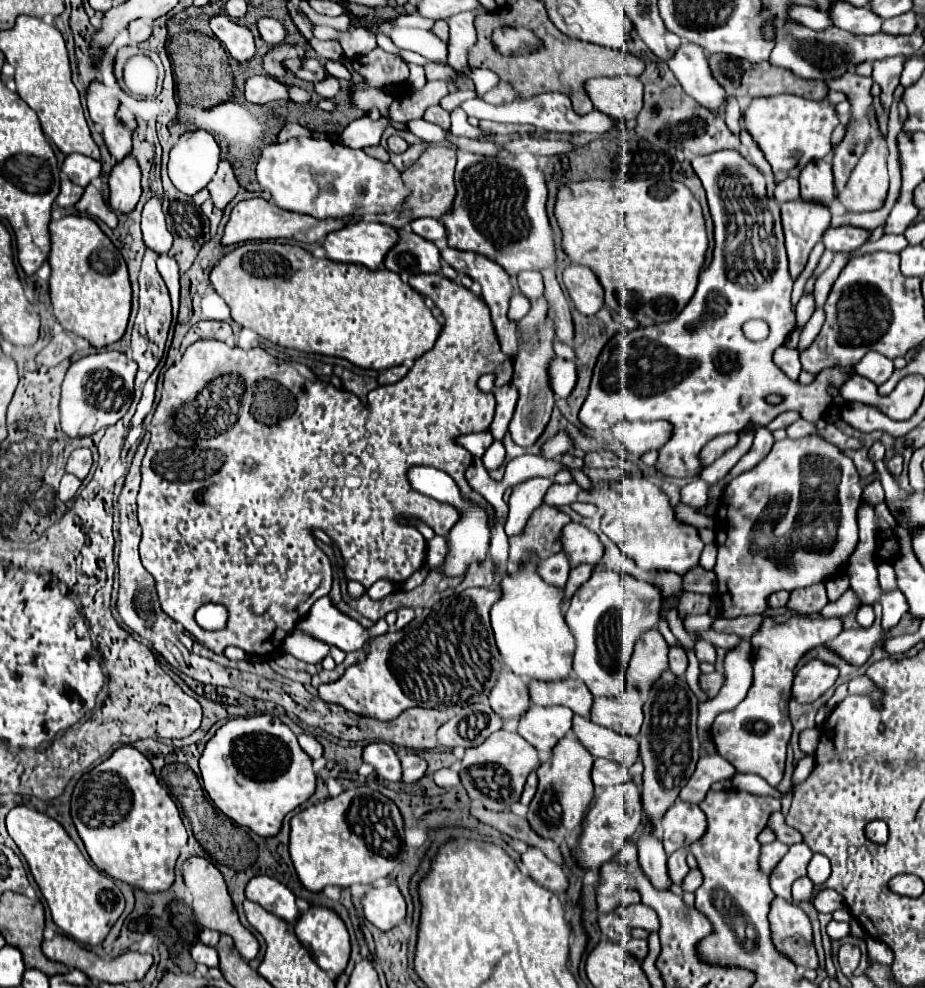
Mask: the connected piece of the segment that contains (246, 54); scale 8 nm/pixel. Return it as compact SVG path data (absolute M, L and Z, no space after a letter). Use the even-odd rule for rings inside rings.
M217 14L209 20L209 26L213 34L219 38L223 48L237 60L237 62L247 62L255 54L255 40L253 34L247 26L241 26L225 14Z

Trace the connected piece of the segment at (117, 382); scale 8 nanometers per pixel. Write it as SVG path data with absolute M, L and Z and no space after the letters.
M97 352L75 360L61 388L59 418L61 430L71 438L91 436L101 428L115 424L125 416L133 402L133 380L137 374L137 362L123 352Z

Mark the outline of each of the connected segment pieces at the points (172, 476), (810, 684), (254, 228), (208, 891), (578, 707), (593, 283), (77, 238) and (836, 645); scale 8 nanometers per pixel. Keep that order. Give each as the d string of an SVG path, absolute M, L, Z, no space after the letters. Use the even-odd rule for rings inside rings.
M415 274L409 278L409 284L423 296L429 296L443 312L445 316L445 324L443 324L443 330L441 330L441 336L439 340L435 342L435 346L425 352L415 364L413 368L409 370L409 374L395 382L395 384L381 385L370 391L367 395L367 406L359 402L359 398L347 390L339 390L335 388L333 384L329 382L321 382L321 380L315 380L315 374L301 362L283 362L283 360L277 360L275 356L267 354L263 348L251 348L251 350L241 350L241 348L231 348L227 346L225 342L219 342L219 340L199 340L195 344L191 344L181 362L173 364L171 368L167 368L165 372L165 378L163 378L163 396L155 408L155 414L151 418L151 424L149 424L149 432L151 432L151 440L149 440L149 448L147 448L147 454L143 458L143 466L141 466L141 474L143 474L143 480L141 480L141 488L139 488L139 496L137 496L137 518L139 518L139 524L141 524L141 542L139 542L139 552L141 552L141 562L143 566L153 574L155 582L157 582L157 592L159 592L159 600L161 600L161 608L165 614L169 614L175 622L179 622L195 640L199 640L205 648L209 648L211 652L215 654L221 654L227 646L237 646L241 650L245 650L249 656L269 656L273 652L277 652L281 646L283 646L283 638L295 628L295 624L307 616L307 612L311 610L313 602L319 600L321 596L327 596L329 590L331 590L331 560L327 558L327 554L315 544L315 538L313 538L313 530L323 530L327 536L333 538L333 542L339 546L343 558L345 558L345 578L347 580L357 580L361 582L365 588L373 586L377 580L385 578L385 580L391 580L391 582L405 582L415 570L423 568L425 564L426 556L426 540L422 534L411 525L397 524L397 516L415 516L419 520L423 520L425 524L429 524L435 534L439 536L447 536L449 530L457 524L457 520L461 518L461 512L453 506L453 504L445 504L445 502L439 502L439 500L433 500L433 498L427 498L415 490L411 490L409 482L407 482L407 466L433 466L433 468L439 468L443 472L447 472L459 486L461 494L467 498L467 500L473 500L475 504L483 506L489 510L489 524L493 528L495 524L495 510L493 506L483 498L479 496L477 492L471 490L471 486L467 484L465 480L465 470L471 466L471 452L465 450L463 446L459 446L455 440L463 434L471 434L471 432L485 432L493 420L493 414L495 414L495 396L493 392L481 392L477 388L477 380L479 376L487 374L487 372L495 372L497 374L497 380L495 380L495 386L501 388L505 384L511 382L513 378L513 358L503 354L501 352L501 346L499 346L499 338L497 338L497 332L495 332L495 326L491 322L491 316L489 316L489 308L487 304L483 302L483 298L475 296L469 288L441 276L441 274ZM333 452L341 452L345 456L345 464L343 466L333 466ZM323 488L331 488L333 490L333 496L331 498L323 498L321 496L321 490ZM255 538L263 538L263 546L257 546L255 544ZM267 562L275 562L277 566L277 572L275 574L267 574L265 572L265 564ZM257 590L271 590L271 592L277 592L275 600L271 602L271 606L267 608L267 612L263 616L257 616L253 614L251 610L251 598ZM207 602L213 602L213 604L223 604L229 612L229 620L227 620L227 626L223 630L215 630L215 632L209 632L209 630L203 630L197 626L195 622L195 610Z
M809 660L795 676L793 698L799 702L813 702L829 690L839 678L839 670L821 660Z
M253 198L253 200L243 200L239 202L233 212L231 218L225 226L225 236L223 236L223 244L239 244L239 242L247 242L247 240L271 240L271 238L285 238L285 240L295 240L295 242L319 242L321 236L327 236L331 230L339 230L345 224L349 224L351 216L343 216L343 218L327 218L327 220L319 220L307 214L297 214L297 212L289 212L283 210L263 198Z
M193 856L189 860L183 862L183 878L185 878L185 884L189 888L189 892L193 894L193 912L195 912L195 918L197 922L203 926L203 928L209 928L209 930L217 930L219 934L227 934L233 938L235 942L235 948L239 950L239 954L245 958L245 960L253 960L259 952L259 942L257 938L239 922L239 916L237 916L237 910L231 902L231 896L227 892L227 886L225 886L225 880L223 880L223 874L217 870L217 866L213 862L209 862L207 858L201 858L201 856Z
M567 678L563 682L533 682L527 684L531 702L537 706L567 706L573 714L583 718L589 716L591 710L591 692L583 688L583 682L577 678Z
M571 264L563 272L563 282L581 314L591 316L603 306L603 286L589 266Z
M63 216L49 224L49 296L57 322L71 334L85 338L93 348L117 342L131 312L131 284L123 256L89 216Z
M875 602L873 605L875 620L869 630L843 630L835 640L827 642L831 650L841 654L853 666L865 664L869 660L869 656L873 654L875 646L879 644L884 633L881 626L881 604Z

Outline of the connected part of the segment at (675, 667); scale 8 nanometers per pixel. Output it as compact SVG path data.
M671 648L669 650L669 668L675 676L685 676L687 670L687 654L681 648Z

